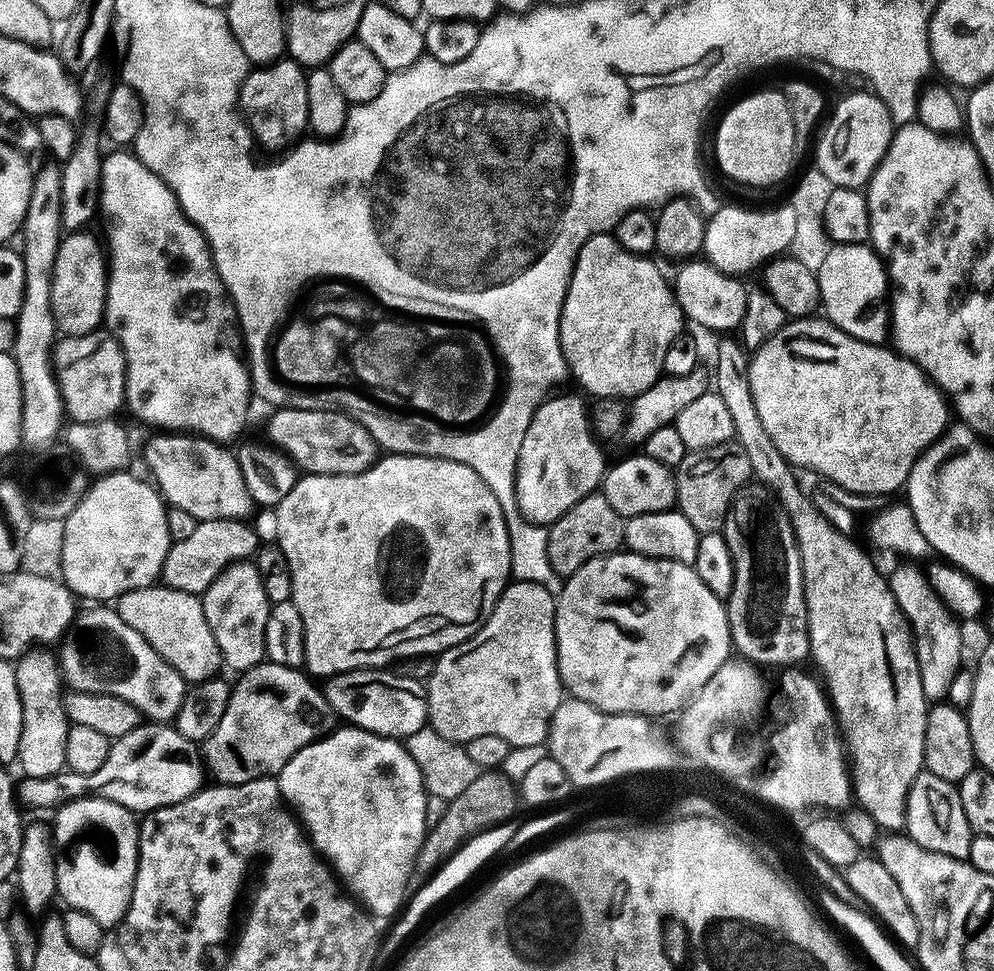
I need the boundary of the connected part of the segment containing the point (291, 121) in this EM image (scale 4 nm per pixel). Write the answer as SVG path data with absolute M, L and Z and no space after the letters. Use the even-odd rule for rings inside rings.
M291 58L253 67L245 76L240 83L238 108L259 143L261 140L268 148L280 148L292 139L295 141L301 135L299 132L308 128L307 81L308 72Z

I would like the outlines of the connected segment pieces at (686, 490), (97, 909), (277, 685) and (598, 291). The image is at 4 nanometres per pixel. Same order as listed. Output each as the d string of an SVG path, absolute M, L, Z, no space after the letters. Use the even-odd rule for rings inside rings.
M735 442L710 446L697 452L685 451L682 462L674 469L676 478L675 507L698 533L719 532L730 510L732 500L753 479L750 458Z
M84 794L79 798L72 798L69 804L61 803L55 809L56 821L51 821L50 831L52 834L52 842L56 854L56 891L59 899L65 900L65 905L74 910L82 910L82 914L90 914L90 918L94 918L94 922L98 922L105 930L111 929L119 924L120 920L126 914L126 910L130 906L130 898L132 897L132 887L134 886L134 878L136 877L136 863L140 857L140 825L137 817L128 808L118 806L118 802L110 802L102 799L98 794Z
M265 662L255 664L249 672L239 673L237 680L240 681L232 684L230 702L226 706L226 714L222 714L222 722L214 726L214 734L210 734L210 738L202 744L203 767L218 784L254 782L263 776L279 777L286 762L290 762L298 750L317 739L325 731L324 723L328 716L333 715L323 691L317 685L315 688L313 677L300 668Z
M615 235L591 236L582 246L560 311L560 345L571 379L576 379L592 398L641 396L664 371L670 342L685 331L686 317L676 300L673 285L664 281L658 265L648 256L635 256L617 242Z

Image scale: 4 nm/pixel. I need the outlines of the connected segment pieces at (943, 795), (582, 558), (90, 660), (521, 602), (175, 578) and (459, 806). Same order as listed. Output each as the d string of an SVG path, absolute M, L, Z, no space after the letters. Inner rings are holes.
M927 770L920 772L910 786L906 806L906 835L918 842L918 846L934 854L967 860L974 833L970 822L966 822L966 813L962 811L959 787L946 782L946 778L938 778L938 774L930 774Z
M603 494L582 498L548 528L550 566L560 577L567 578L595 556L617 551L624 544L624 521L625 517L618 515Z
M88 606L85 612L83 609L79 613L74 628L64 649L58 653L62 680L69 689L122 698L122 702L130 702L141 717L152 722L175 721L186 691L185 680L152 649L138 630L130 630L130 626L122 622L115 607Z
M534 582L509 583L484 625L466 642L439 653L434 663L432 677L426 680L428 719L430 727L442 738L463 746L470 738L495 734L497 738L506 738L516 750L544 744L562 699L556 665L556 597Z
M243 519L202 520L194 526L194 534L171 541L164 559L163 583L174 590L203 594L222 570L247 561L257 551L256 532L244 523L248 522Z
M488 772L478 774L458 798L447 801L445 814L439 819L438 825L429 828L424 833L424 841L416 855L415 875L428 878L451 856L453 852L474 838L480 832L493 828L499 824L511 821L516 815L516 804L518 805L518 792L504 774Z

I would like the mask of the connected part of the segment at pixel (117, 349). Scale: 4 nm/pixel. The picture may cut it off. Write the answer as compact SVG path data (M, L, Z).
M104 330L85 336L64 336L57 339L52 359L60 395L64 398L65 413L75 423L111 420L119 408L125 407L124 383L128 367L122 346L115 336Z

